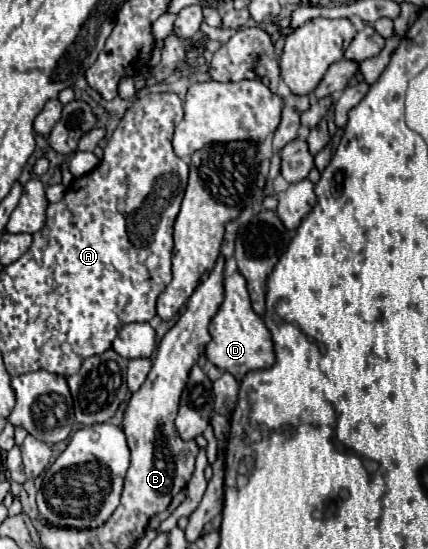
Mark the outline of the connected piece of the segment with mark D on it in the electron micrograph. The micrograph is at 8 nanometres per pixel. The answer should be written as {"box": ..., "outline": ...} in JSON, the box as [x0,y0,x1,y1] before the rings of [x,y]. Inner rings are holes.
{"box":[206,272,274,380],"outline":[[[240,272],[224,280],[224,302],[210,322],[210,344],[206,346],[206,358],[224,372],[230,372],[236,380],[242,380],[246,372],[270,368],[274,364],[274,348],[264,320],[252,310],[246,280]]]}

